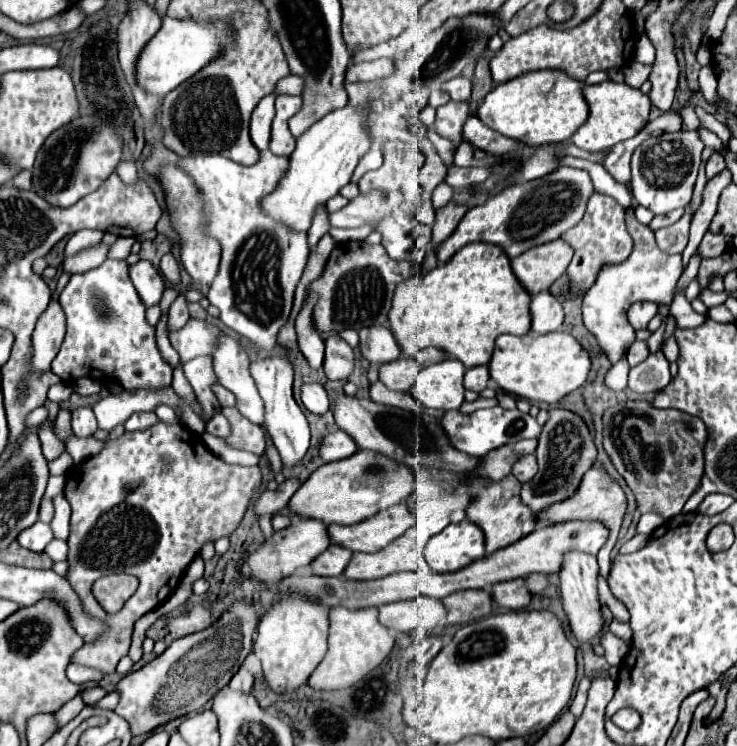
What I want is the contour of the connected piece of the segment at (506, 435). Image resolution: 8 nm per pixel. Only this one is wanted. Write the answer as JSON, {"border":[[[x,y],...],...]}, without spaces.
{"border":[[[501,406],[495,408],[485,408],[485,410],[475,410],[473,414],[461,414],[459,410],[449,410],[441,418],[441,426],[445,428],[451,444],[457,450],[463,450],[473,456],[485,456],[491,450],[523,440],[523,438],[537,438],[541,432],[541,426],[537,420],[529,414],[523,414],[519,410],[503,410]]]}

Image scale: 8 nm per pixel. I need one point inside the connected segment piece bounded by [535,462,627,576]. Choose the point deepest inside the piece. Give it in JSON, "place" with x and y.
{"place":[599,497]}

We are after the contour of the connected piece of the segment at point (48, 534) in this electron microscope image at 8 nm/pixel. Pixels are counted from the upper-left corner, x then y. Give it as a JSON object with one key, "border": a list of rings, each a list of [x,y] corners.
{"border":[[[35,522],[35,526],[29,526],[27,530],[23,530],[23,534],[19,534],[17,540],[27,550],[43,552],[45,546],[53,540],[53,532],[51,532],[51,526],[49,524]]]}

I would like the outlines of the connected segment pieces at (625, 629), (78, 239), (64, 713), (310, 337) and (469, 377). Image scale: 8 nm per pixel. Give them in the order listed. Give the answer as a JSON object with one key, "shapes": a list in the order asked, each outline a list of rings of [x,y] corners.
{"shapes":[[[[613,620],[613,622],[609,624],[609,630],[611,630],[615,636],[619,636],[621,640],[631,642],[631,628],[629,628],[629,624],[623,624],[623,622],[619,622],[619,620]]],[[[87,228],[77,230],[77,232],[69,238],[69,242],[67,242],[65,256],[69,256],[71,252],[75,254],[77,250],[83,250],[83,248],[89,248],[89,246],[93,246],[93,244],[101,242],[103,234],[105,234],[105,232],[101,232],[101,230],[87,230]]],[[[77,696],[77,698],[71,700],[71,702],[65,702],[65,704],[61,706],[61,710],[53,714],[53,716],[55,716],[55,722],[57,722],[57,730],[63,728],[67,722],[71,722],[71,720],[81,712],[83,706],[85,706],[85,704],[83,704],[81,696]]],[[[311,294],[303,306],[303,310],[297,316],[295,328],[297,328],[297,336],[299,336],[299,348],[307,360],[307,364],[313,370],[319,370],[323,366],[323,352],[325,352],[325,342],[319,336],[319,332],[313,328],[311,322],[311,310],[315,306],[315,294]]],[[[475,366],[475,368],[469,368],[469,370],[465,372],[463,384],[465,384],[465,390],[481,392],[481,390],[489,384],[489,370],[487,370],[487,366]]]]}

